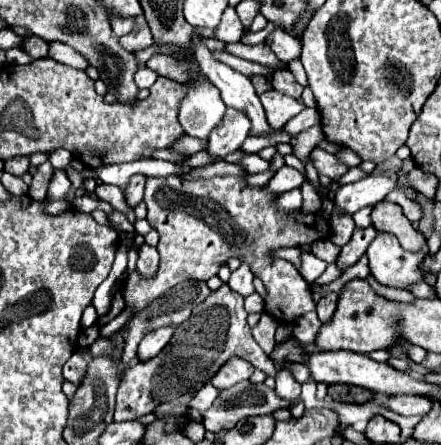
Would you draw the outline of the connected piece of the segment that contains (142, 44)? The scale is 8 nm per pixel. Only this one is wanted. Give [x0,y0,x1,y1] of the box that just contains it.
[120,16,154,52]

